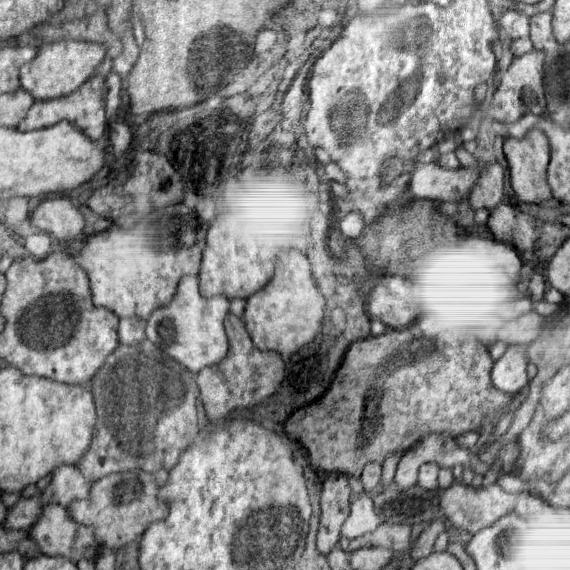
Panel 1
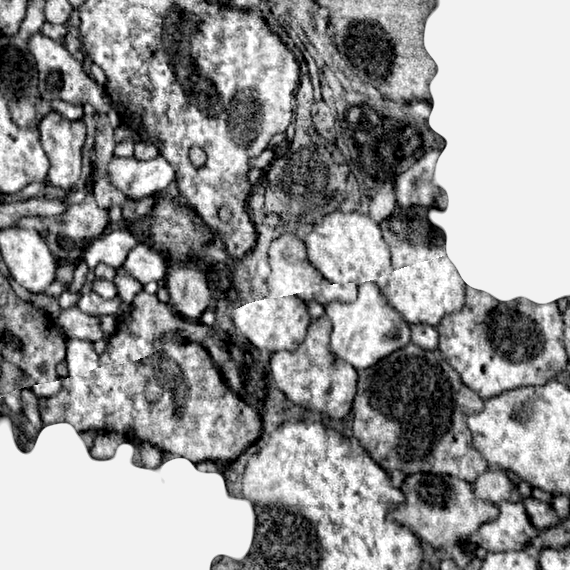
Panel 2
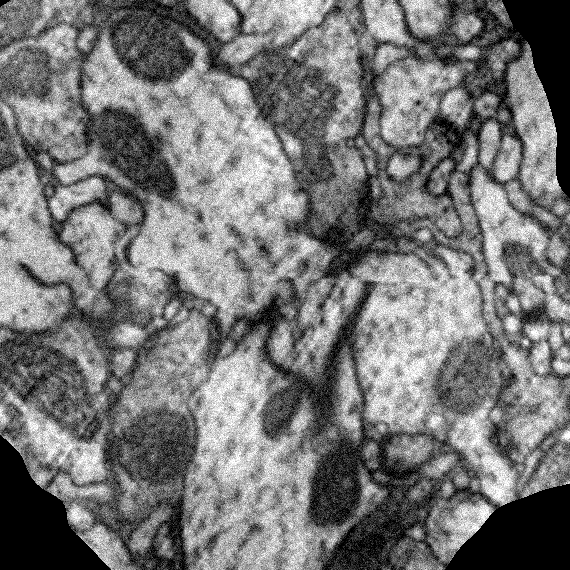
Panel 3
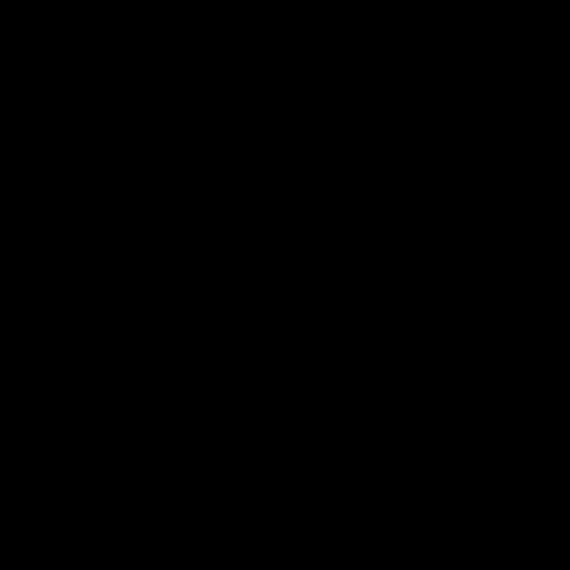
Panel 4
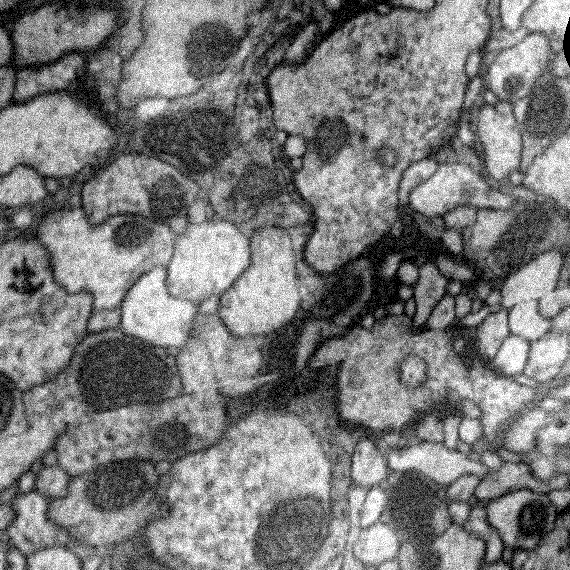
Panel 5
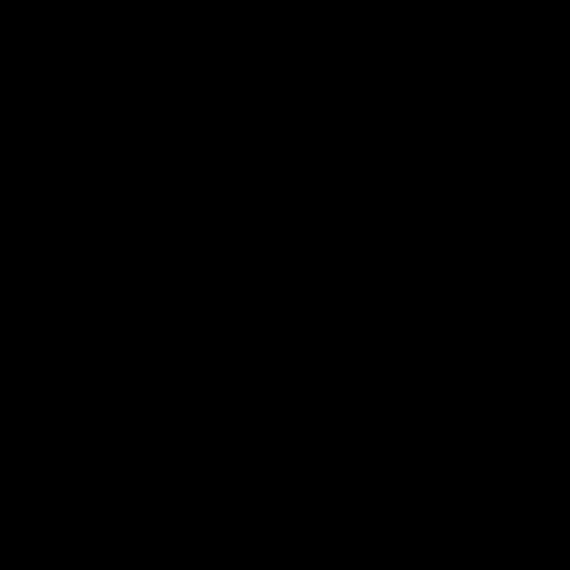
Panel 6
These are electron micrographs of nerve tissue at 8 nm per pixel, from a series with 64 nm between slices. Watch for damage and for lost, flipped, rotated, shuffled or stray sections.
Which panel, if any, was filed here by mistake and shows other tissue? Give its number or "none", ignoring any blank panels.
3

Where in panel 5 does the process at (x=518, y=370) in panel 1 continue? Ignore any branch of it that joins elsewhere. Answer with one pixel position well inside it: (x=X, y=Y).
(x=514, y=354)

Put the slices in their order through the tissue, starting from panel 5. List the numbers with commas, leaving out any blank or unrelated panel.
5, 2, 1

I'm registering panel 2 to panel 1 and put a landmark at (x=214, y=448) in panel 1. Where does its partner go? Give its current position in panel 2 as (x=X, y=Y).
(x=339, y=450)

